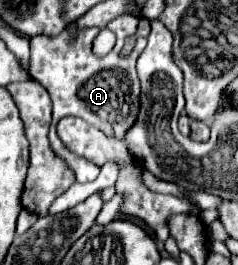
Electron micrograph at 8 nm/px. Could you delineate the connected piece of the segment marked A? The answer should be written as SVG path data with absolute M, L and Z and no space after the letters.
M118 16L108 22L108 28L116 34L116 46L106 56L98 58L92 52L92 42L98 34L98 28L82 28L76 34L64 30L60 36L32 36L30 38L30 76L38 80L50 94L54 114L52 114L52 128L50 128L50 144L76 172L78 182L92 182L100 174L100 166L88 158L82 158L70 152L56 134L58 120L66 116L76 116L92 124L94 128L102 130L106 136L114 136L124 140L126 132L134 126L140 112L140 80L136 74L136 60L146 46L144 38L136 40L134 50L128 56L120 56L124 40L136 36L138 18L134 16Z

